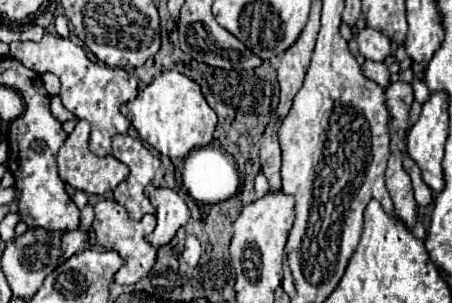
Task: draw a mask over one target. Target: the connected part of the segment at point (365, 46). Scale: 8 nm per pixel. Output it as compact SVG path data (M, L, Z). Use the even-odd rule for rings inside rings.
M368 26L358 32L358 48L366 60L384 62L384 58L390 54L390 38L384 32Z

